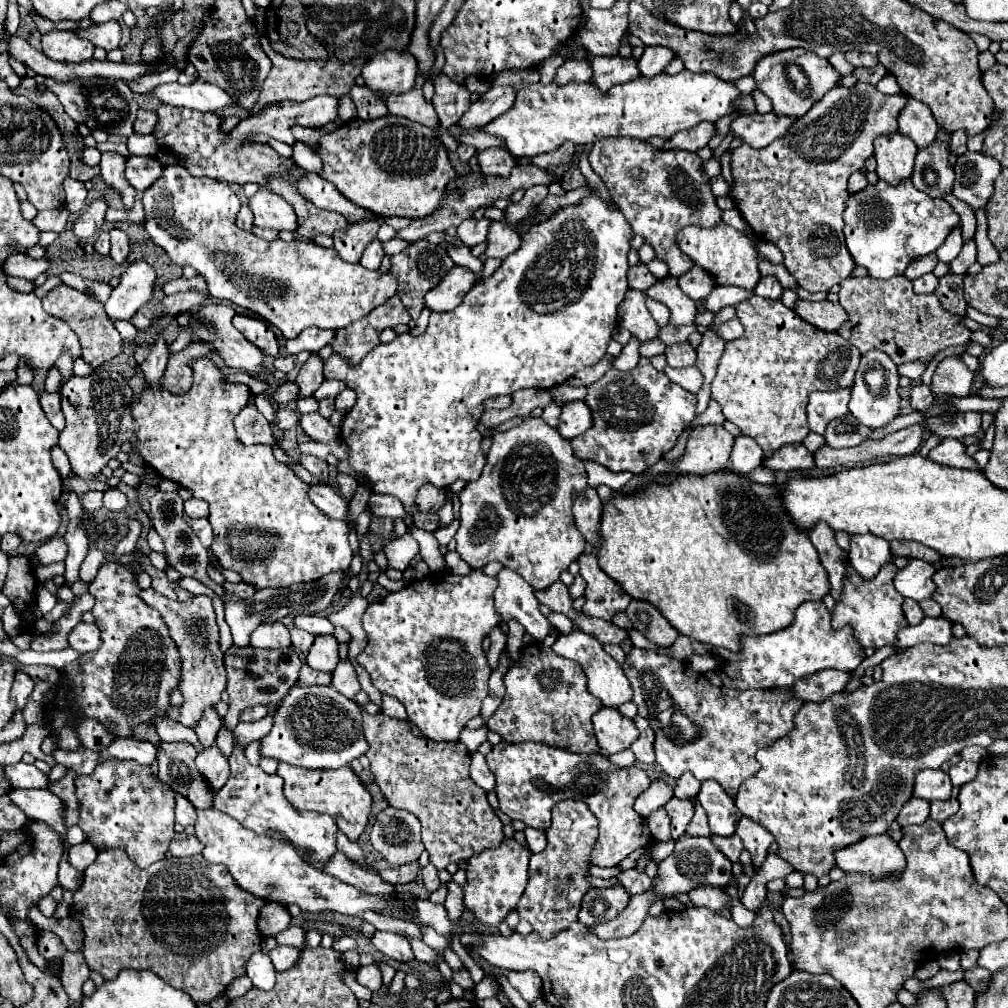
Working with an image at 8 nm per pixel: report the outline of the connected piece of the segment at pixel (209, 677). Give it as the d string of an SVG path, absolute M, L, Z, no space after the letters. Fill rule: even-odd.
M144 589L140 599L158 609L164 617L166 625L170 627L170 635L176 641L176 647L182 655L182 675L180 675L180 691L184 695L184 705L180 707L180 723L186 727L196 727L206 707L216 705L220 701L220 693L226 689L226 669L224 669L224 653L220 651L220 635L216 613L212 607L210 597L194 597L192 601L178 603L166 599L164 595L156 593L154 589Z

